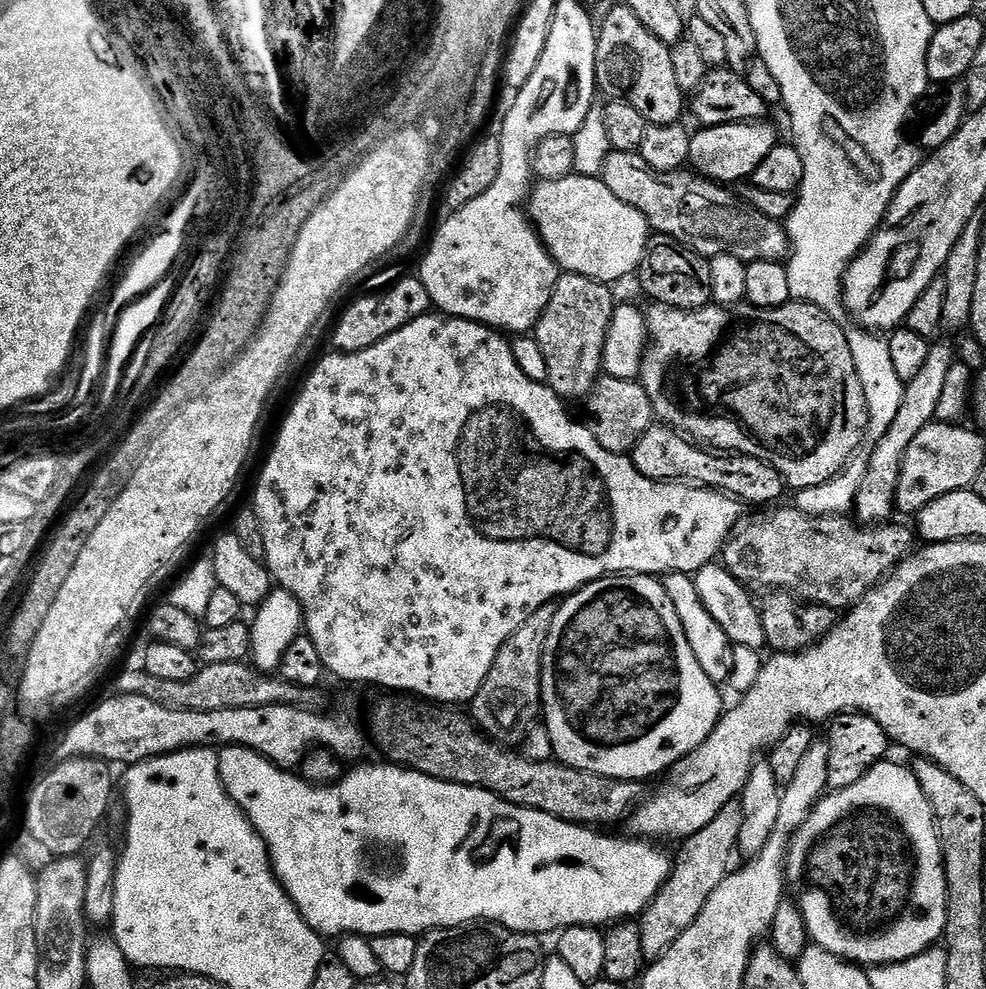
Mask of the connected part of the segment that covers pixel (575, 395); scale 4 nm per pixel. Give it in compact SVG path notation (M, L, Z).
M573 272L561 275L542 318L536 323L534 339L542 346L546 358L546 383L565 402L583 401L602 375L606 334L618 303L612 291L609 285L594 278Z

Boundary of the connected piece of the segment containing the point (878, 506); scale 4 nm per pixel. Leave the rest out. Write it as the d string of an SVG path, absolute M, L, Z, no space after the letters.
M933 343L928 349L926 363L922 366L922 370L913 380L905 383L902 406L898 408L898 418L894 418L890 430L875 443L876 449L873 450L872 456L867 457L868 469L862 478L862 486L858 486L854 516L861 525L876 526L893 519L896 512L898 478L904 455L910 442L918 438L918 432L936 420L938 402L949 391L948 379L952 376L952 360L954 364L956 359L956 349L951 343L949 345Z

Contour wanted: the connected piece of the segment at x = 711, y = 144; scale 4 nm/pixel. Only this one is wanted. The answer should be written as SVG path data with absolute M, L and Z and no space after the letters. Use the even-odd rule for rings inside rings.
M768 122L751 124L723 124L713 128L701 127L690 142L690 164L699 175L724 186L735 180L747 181L758 170L758 165L770 150L774 150L778 137ZM696 167L696 168L695 168Z

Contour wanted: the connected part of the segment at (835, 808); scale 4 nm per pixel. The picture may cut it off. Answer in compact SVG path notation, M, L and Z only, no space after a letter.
M888 763L874 765L854 786L821 796L788 845L786 876L789 881L804 880L798 907L809 941L861 966L913 959L933 947L946 926L946 874L932 807L911 767Z

